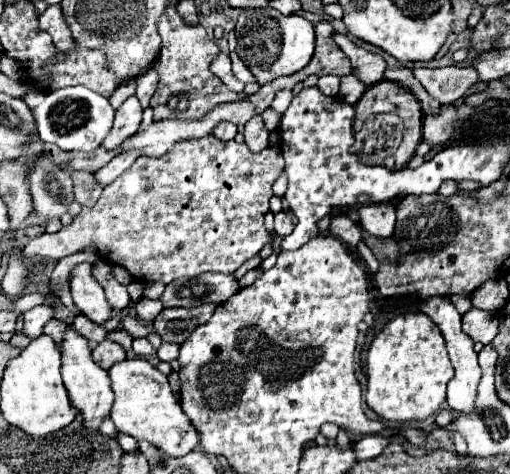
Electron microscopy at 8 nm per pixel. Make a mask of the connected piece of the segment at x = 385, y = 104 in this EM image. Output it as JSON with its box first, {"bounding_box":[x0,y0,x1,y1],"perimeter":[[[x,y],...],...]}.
{"bounding_box":[354,80,422,170],"perimeter":[[[382,80],[382,82],[370,86],[364,92],[364,96],[360,98],[360,102],[356,104],[356,120],[354,120],[354,124],[362,124],[370,114],[378,114],[378,112],[394,112],[404,122],[404,140],[402,140],[400,148],[390,158],[386,158],[386,162],[384,162],[384,166],[388,170],[400,170],[414,156],[416,146],[422,140],[422,110],[420,110],[420,104],[418,104],[418,100],[404,86],[400,86],[396,82],[390,82],[390,80]]]}

